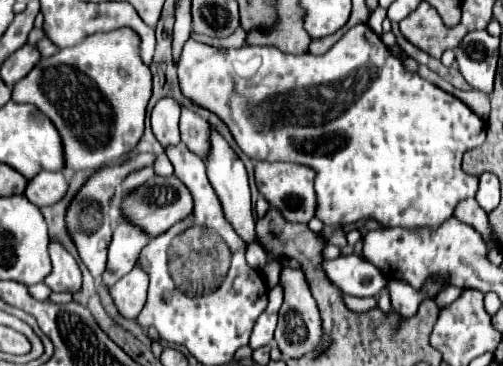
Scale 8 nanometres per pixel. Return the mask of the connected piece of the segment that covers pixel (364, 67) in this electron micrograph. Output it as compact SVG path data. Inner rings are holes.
M358 25L350 29L342 39L326 53L326 55L290 55L280 51L274 45L244 45L242 49L216 49L204 43L194 41L192 37L184 43L180 61L178 61L178 77L180 77L180 87L186 97L196 101L198 105L218 113L218 117L228 125L230 133L234 135L236 143L240 149L256 161L290 161L290 163L300 163L316 169L316 195L318 195L318 211L316 217L322 219L328 227L342 227L342 225L354 225L360 219L376 219L382 227L404 227L404 229L438 229L446 219L454 215L456 205L462 199L474 197L478 189L478 177L468 175L462 171L462 155L468 149L474 149L482 145L484 141L484 121L476 117L476 113L464 105L460 99L454 95L442 91L434 83L422 79L418 73L406 71L404 63L400 57L396 57L384 43L382 39L368 27L368 25ZM304 141L310 141L308 147L304 147Z

